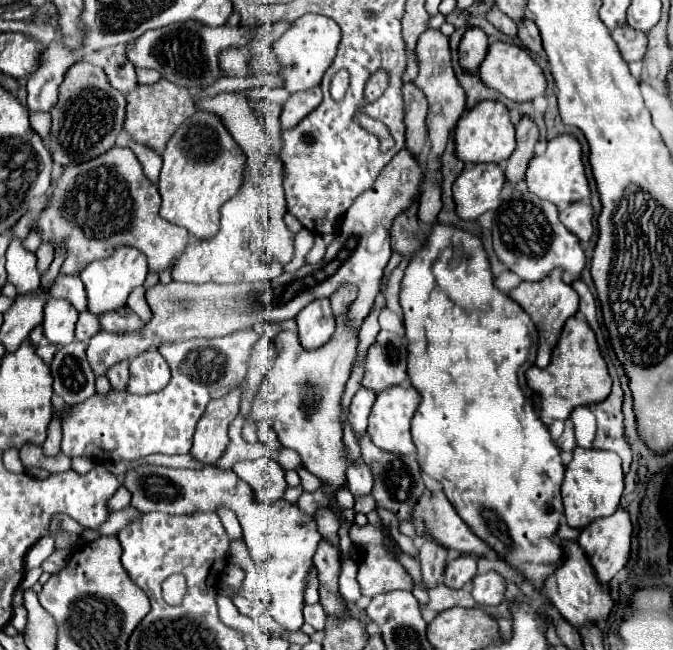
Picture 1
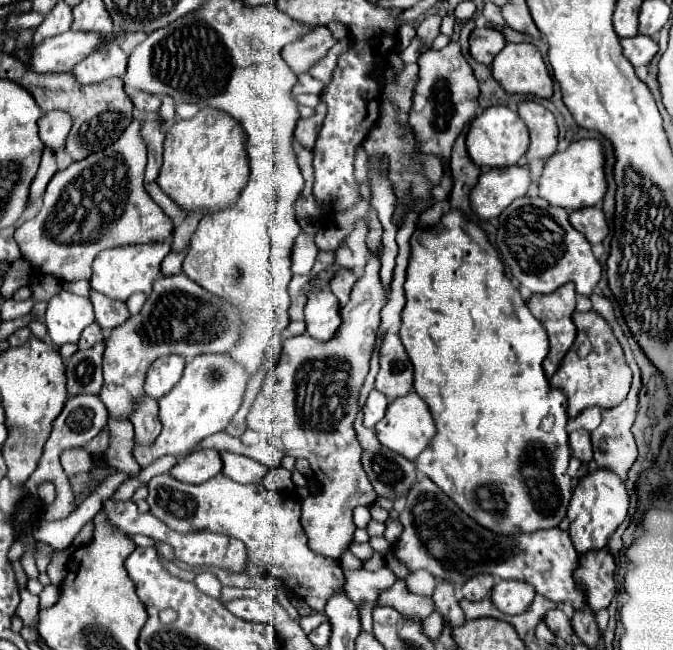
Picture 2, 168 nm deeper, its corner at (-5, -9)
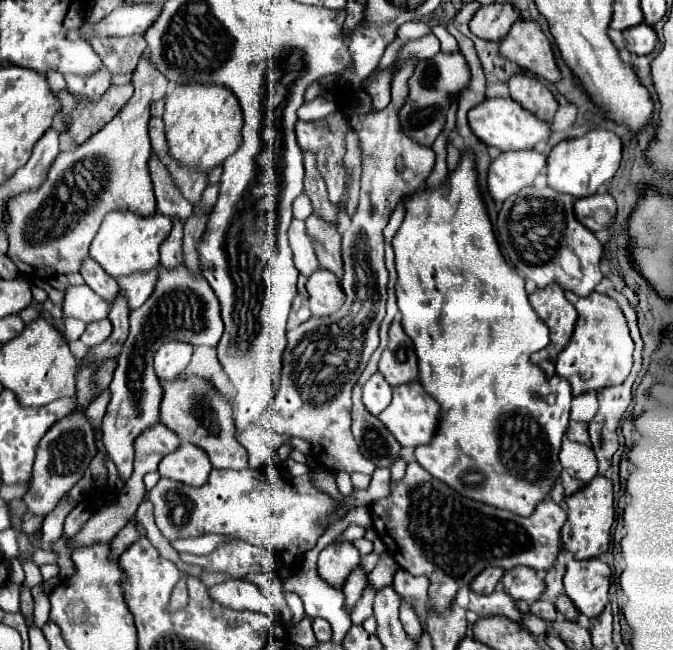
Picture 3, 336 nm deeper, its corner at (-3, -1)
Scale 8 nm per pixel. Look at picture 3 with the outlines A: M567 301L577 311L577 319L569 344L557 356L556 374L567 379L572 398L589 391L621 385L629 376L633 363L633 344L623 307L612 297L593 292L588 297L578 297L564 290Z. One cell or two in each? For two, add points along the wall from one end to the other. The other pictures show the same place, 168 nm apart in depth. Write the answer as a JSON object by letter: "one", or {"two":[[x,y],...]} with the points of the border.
{"A":"one"}

